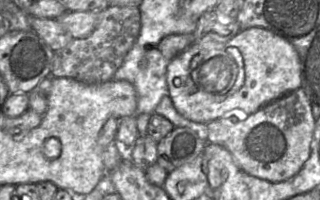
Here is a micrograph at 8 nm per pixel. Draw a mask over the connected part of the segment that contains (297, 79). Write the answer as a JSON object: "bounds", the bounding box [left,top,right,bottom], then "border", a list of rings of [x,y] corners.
{"bounds":[166,27,301,124],"border":[[[252,27],[226,42],[193,42],[170,60],[166,79],[175,109],[190,121],[208,124],[230,114],[252,114],[301,88],[301,62],[288,41],[269,30]]]}

